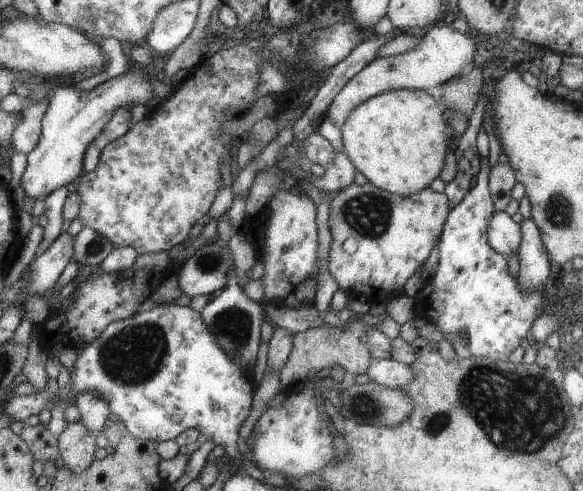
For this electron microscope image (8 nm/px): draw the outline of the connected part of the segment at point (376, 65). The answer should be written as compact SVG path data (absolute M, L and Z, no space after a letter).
M430 25L419 33L419 38L411 50L389 57L377 57L354 74L331 99L324 112L325 118L339 128L355 106L376 94L395 89L428 90L443 85L473 60L477 50L477 40L473 40L469 34L461 34L452 26Z

